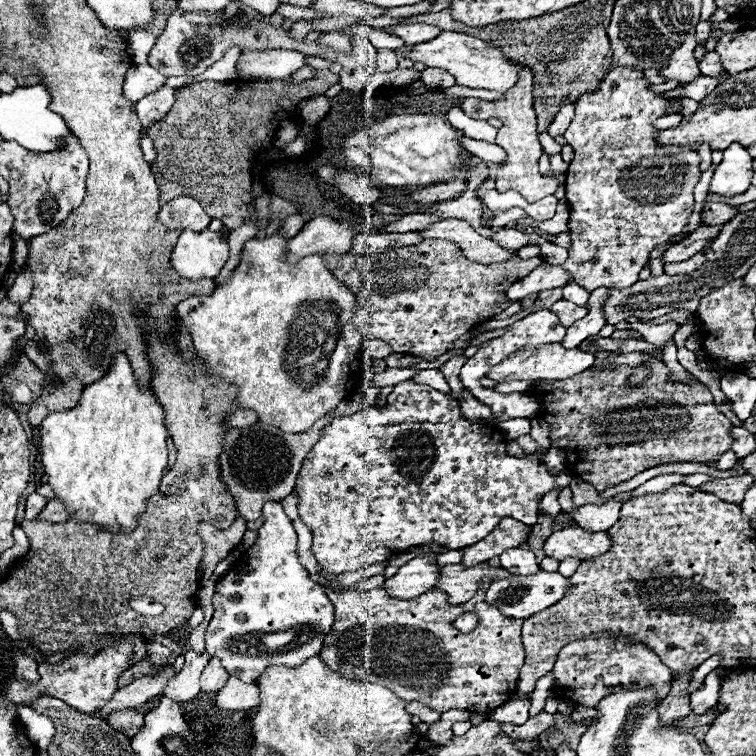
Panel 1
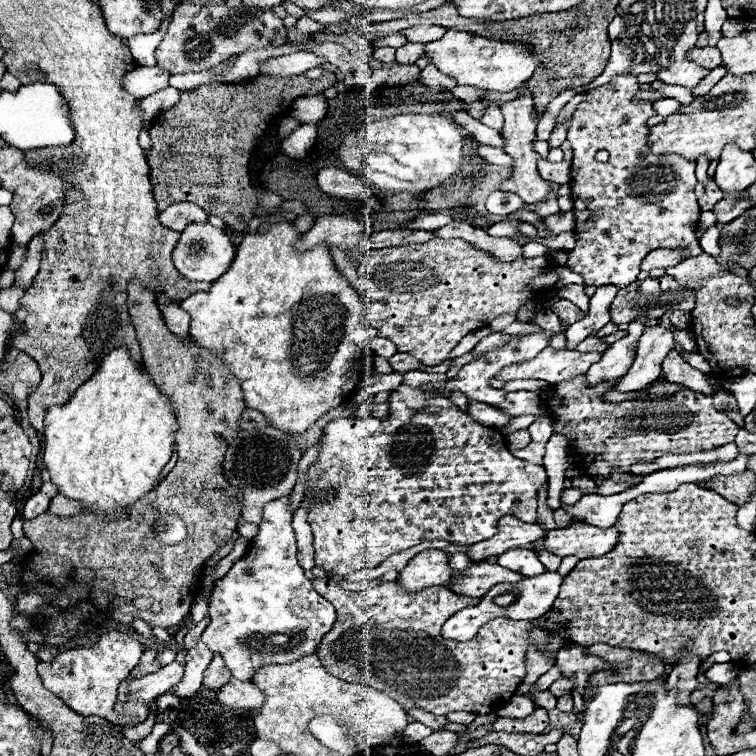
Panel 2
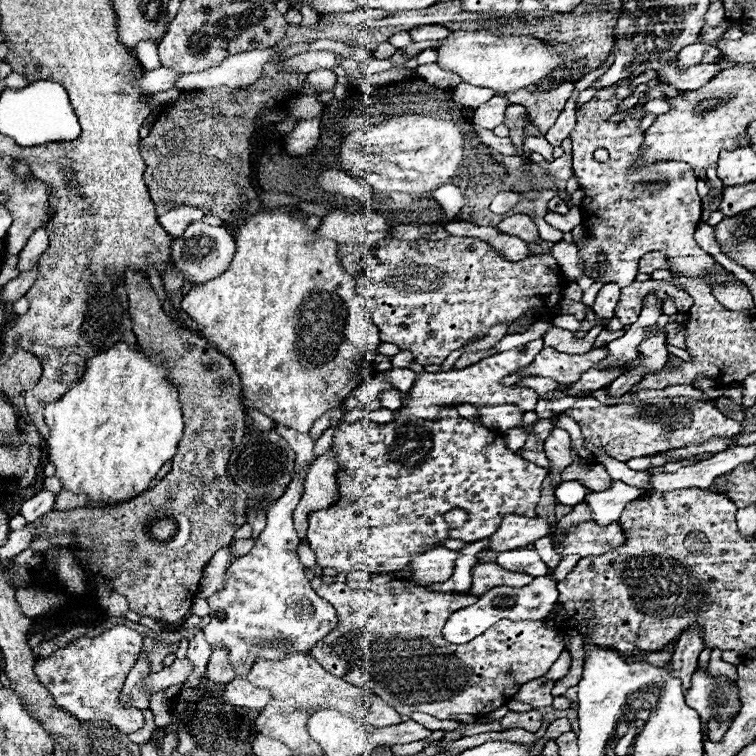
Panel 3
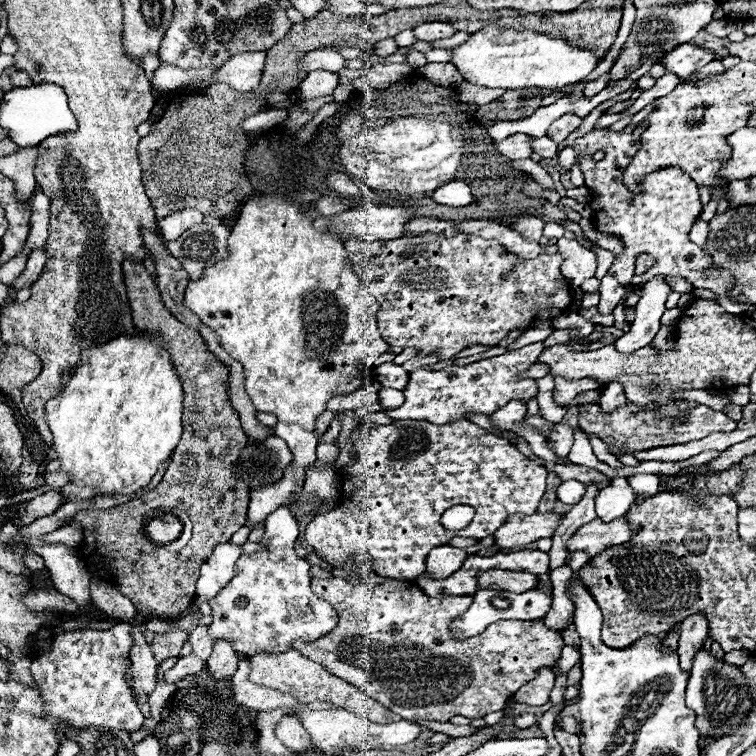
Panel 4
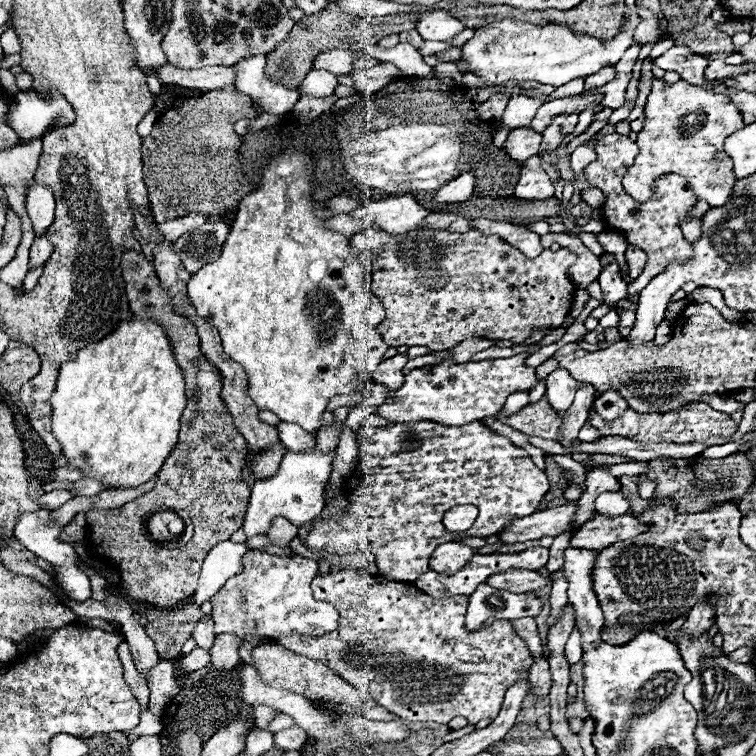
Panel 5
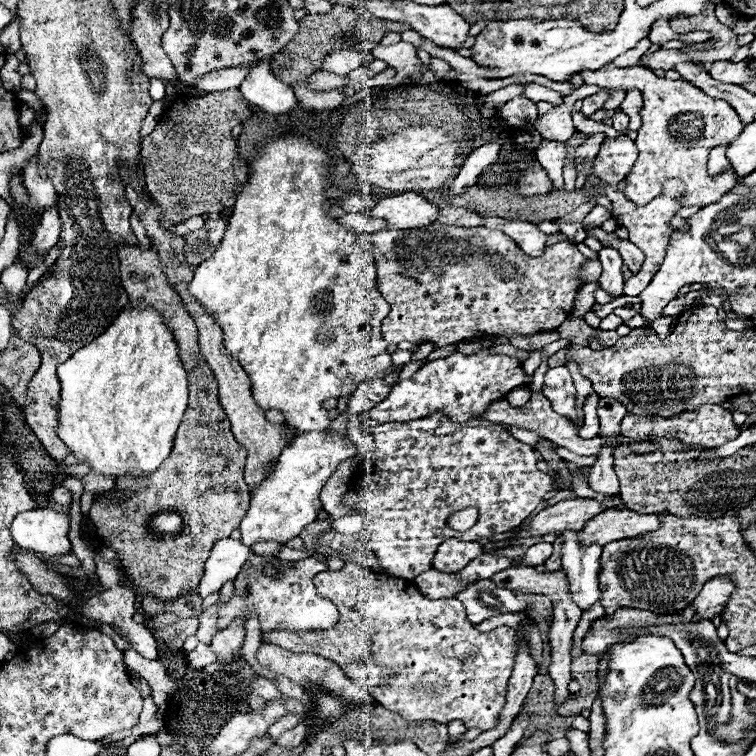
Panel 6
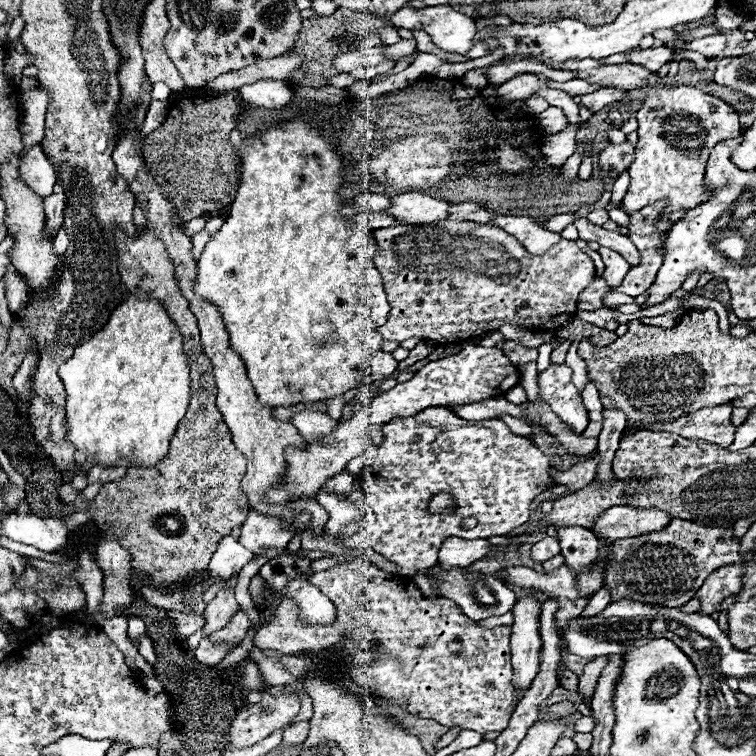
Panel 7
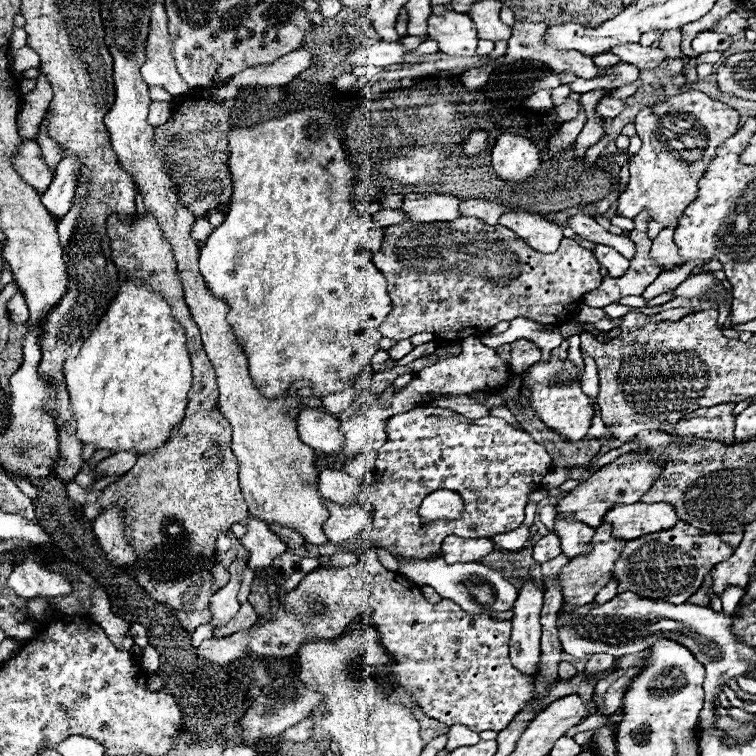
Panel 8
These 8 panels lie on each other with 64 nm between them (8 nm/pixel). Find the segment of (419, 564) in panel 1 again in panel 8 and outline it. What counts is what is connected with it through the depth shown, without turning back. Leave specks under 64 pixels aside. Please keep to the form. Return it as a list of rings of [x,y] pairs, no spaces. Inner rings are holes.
[[[448,536],[442,542],[442,556],[448,564],[454,562],[478,562],[494,550],[494,542],[488,538],[460,538]]]

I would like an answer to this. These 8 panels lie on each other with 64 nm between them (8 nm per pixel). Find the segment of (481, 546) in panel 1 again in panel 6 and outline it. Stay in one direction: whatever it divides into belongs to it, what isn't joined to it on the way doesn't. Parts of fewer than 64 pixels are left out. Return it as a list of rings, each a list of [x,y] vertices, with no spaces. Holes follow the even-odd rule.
[[[572,498],[562,500],[542,512],[538,512],[530,522],[518,526],[528,536],[546,536],[546,534],[562,534],[564,530],[582,530],[588,518],[594,518],[606,508],[612,508],[612,502],[598,504],[590,498]]]

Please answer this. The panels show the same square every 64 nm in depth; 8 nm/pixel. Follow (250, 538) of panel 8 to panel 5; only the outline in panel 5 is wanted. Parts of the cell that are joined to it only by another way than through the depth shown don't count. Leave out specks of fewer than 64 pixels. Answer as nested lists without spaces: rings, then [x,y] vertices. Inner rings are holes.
[[[540,346],[528,352],[514,354],[510,358],[494,358],[480,362],[454,364],[452,358],[426,368],[416,368],[406,374],[400,390],[396,390],[396,402],[378,406],[378,414],[390,422],[416,422],[430,420],[444,426],[460,426],[464,422],[482,420],[484,416],[494,416],[496,410],[504,406],[506,398],[516,392],[530,392],[536,386],[534,370],[526,366],[526,358],[538,352]],[[316,448],[308,450],[306,454],[288,452],[284,456],[276,476],[268,478],[268,480],[258,480],[252,486],[250,504],[248,504],[244,526],[242,526],[246,536],[250,538],[254,534],[266,534],[270,530],[272,518],[276,518],[276,516],[288,518],[294,526],[302,526],[306,522],[316,520],[324,508],[324,486],[322,484],[330,478],[330,468],[332,468],[334,456],[336,456],[336,452],[320,454],[320,452],[316,452]]]

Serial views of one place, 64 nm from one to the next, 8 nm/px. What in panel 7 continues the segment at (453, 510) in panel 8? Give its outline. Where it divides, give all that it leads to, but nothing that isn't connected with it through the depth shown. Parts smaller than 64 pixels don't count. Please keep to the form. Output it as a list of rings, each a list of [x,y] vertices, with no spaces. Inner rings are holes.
[[[436,494],[430,500],[430,512],[452,512],[454,510],[454,500],[448,494]]]

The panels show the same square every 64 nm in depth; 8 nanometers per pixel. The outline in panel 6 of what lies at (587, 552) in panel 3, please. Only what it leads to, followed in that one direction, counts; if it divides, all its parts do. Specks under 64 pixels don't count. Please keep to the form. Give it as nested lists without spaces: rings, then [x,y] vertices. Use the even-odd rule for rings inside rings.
[[[604,510],[600,512],[596,518],[588,520],[584,524],[584,530],[578,532],[578,542],[584,544],[584,546],[590,546],[590,544],[598,544],[598,546],[606,546],[610,542],[616,542],[616,540],[624,540],[624,538],[634,538],[634,536],[640,536],[640,534],[646,534],[646,532],[652,532],[652,530],[658,530],[660,522],[658,522],[658,514],[638,514],[634,510]]]

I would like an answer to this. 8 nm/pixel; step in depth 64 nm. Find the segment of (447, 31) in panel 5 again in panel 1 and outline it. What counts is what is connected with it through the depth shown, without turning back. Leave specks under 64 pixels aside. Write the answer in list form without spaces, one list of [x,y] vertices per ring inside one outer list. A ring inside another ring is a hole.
[[[424,23],[403,24],[390,34],[402,38],[405,43],[418,44],[434,39],[440,34],[440,28]]]

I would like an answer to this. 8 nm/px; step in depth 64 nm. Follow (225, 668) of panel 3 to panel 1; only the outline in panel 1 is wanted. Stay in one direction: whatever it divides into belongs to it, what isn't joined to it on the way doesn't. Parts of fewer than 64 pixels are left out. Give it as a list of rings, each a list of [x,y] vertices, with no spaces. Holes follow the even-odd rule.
[[[212,658],[200,676],[202,692],[218,692],[228,682],[228,672],[220,666],[218,658]]]

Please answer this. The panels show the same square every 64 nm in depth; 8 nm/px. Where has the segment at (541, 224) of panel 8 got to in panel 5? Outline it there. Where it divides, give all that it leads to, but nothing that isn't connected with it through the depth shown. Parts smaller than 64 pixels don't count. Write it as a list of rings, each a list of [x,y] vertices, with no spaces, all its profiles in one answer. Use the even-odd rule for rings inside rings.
[[[476,218],[470,222],[472,230],[480,230],[482,234],[500,236],[504,242],[520,250],[526,258],[536,258],[544,248],[540,246],[540,236],[534,232],[528,232],[524,226],[510,224],[510,222],[496,222],[488,218]]]

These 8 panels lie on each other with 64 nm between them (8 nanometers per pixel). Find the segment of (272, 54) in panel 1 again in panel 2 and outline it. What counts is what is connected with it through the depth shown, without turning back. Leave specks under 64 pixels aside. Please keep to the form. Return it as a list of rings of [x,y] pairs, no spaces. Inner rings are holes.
[[[294,52],[294,54],[268,58],[268,60],[260,62],[258,68],[260,68],[260,74],[290,78],[290,76],[300,76],[306,70],[320,66],[322,62],[326,62],[326,60],[316,56],[316,54],[312,54],[312,52]]]

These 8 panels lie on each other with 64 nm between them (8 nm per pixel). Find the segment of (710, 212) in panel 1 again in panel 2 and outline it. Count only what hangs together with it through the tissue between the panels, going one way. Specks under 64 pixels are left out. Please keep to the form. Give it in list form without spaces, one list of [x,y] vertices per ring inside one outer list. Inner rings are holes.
[[[736,192],[734,194],[724,194],[724,200],[720,200],[712,212],[716,214],[716,222],[718,224],[726,224],[730,222],[732,218],[738,218],[744,210],[750,208],[750,202],[748,200],[736,200]]]

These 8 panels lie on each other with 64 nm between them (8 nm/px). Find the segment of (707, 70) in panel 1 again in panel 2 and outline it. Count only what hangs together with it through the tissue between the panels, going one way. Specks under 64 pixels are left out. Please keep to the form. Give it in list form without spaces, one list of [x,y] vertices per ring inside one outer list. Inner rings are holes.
[[[706,46],[706,48],[694,48],[692,52],[688,52],[688,58],[694,60],[696,64],[712,70],[720,66],[720,50],[716,50],[714,46]]]

